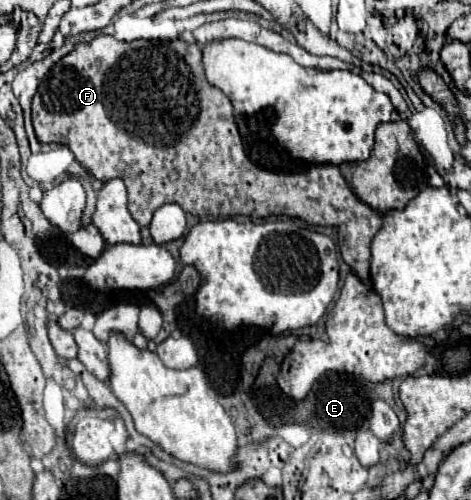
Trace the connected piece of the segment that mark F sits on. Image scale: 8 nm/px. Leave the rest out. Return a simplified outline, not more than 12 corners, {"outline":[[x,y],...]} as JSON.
{"outline":[[182,39],[78,43],[40,143],[128,189],[142,227],[288,215],[368,283],[382,215],[336,165],[270,173]]}

